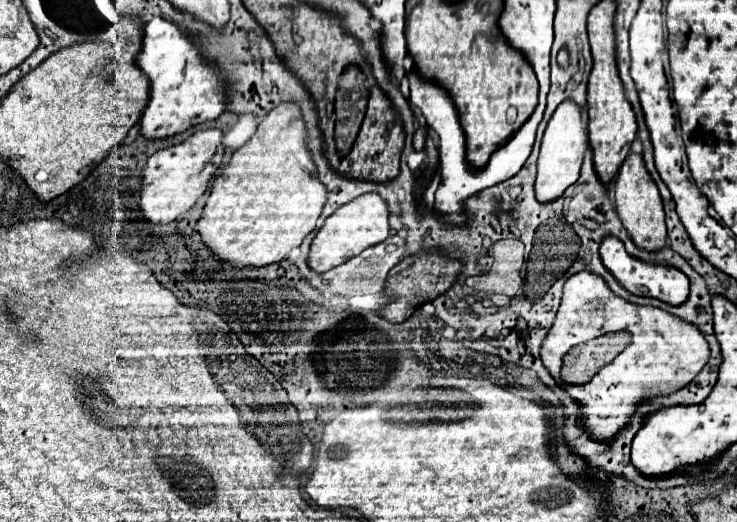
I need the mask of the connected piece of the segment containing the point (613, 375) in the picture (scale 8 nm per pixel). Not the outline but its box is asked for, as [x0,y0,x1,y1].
[542,270,710,440]

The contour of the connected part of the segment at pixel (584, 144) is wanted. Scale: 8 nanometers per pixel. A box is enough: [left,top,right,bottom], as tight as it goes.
[536,100,588,202]

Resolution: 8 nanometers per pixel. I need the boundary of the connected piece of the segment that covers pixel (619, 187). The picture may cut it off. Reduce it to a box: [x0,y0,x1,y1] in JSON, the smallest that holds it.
[614,154,666,250]

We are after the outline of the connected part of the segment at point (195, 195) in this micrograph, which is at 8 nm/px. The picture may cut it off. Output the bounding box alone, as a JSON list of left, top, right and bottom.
[140,128,224,224]

